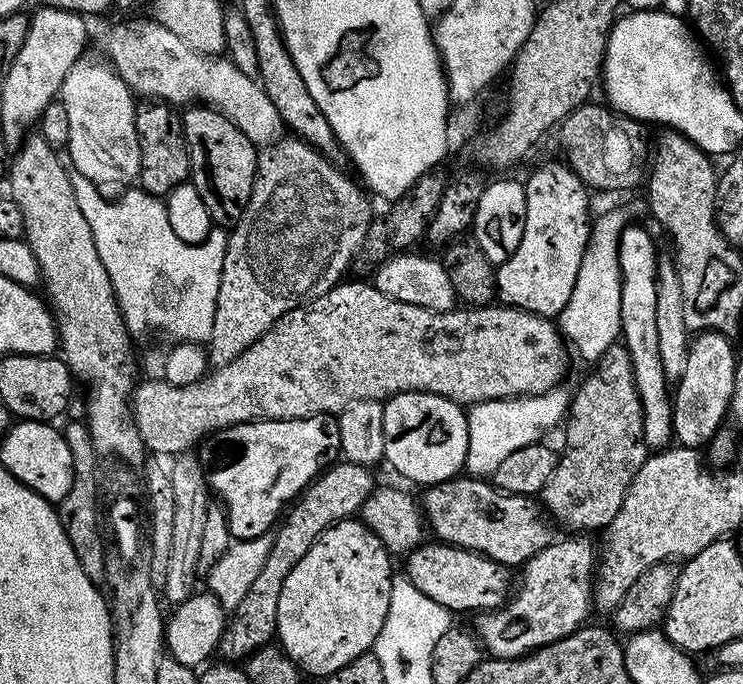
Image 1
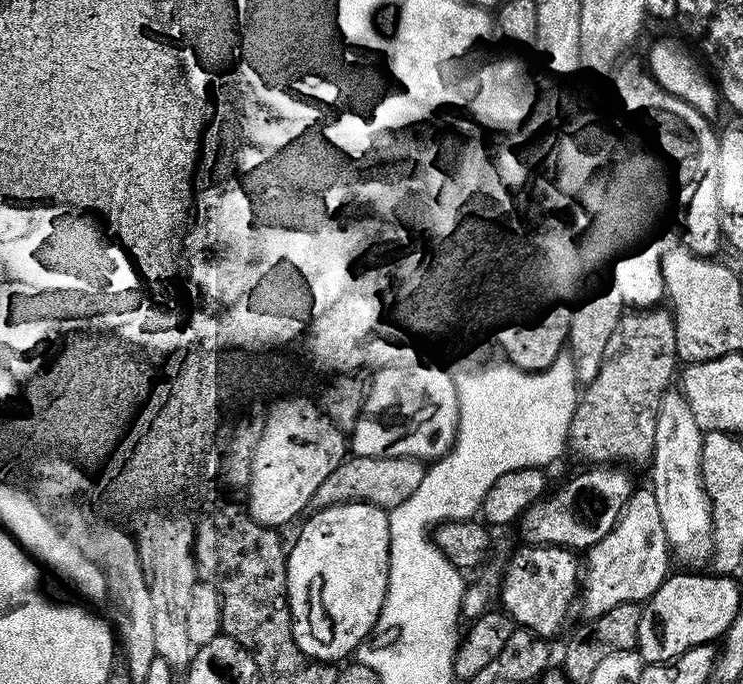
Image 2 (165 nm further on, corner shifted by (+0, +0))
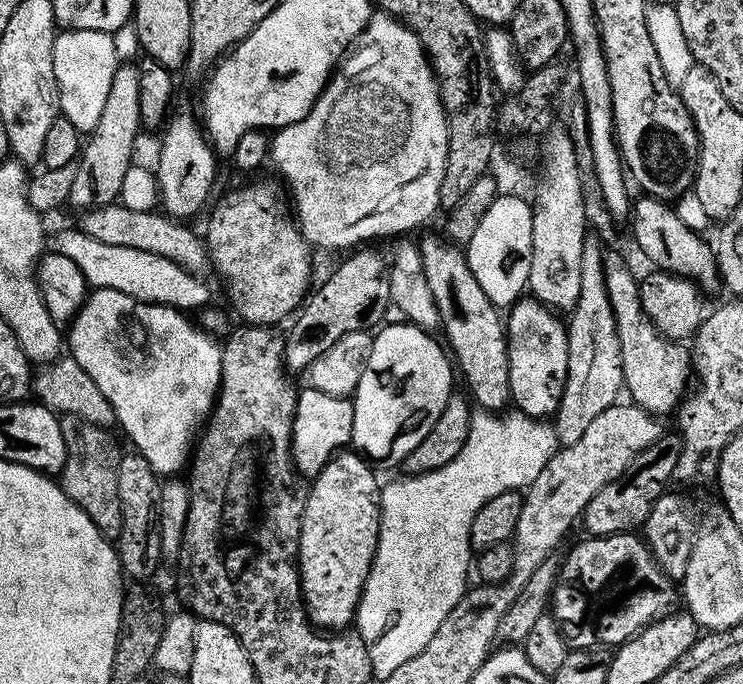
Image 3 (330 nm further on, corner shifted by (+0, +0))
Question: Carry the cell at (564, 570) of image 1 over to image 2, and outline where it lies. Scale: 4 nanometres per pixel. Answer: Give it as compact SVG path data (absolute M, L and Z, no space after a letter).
M637 487L628 504L606 538L598 542L594 547L587 549L582 560L582 579L578 584L578 608L585 612L585 617L595 618L606 614L606 610L614 610L614 606L623 604L640 604L647 602L662 586L662 582L668 579L668 556L670 557L670 545L666 538L666 530L662 526L662 514L658 514L658 502L654 498L651 487Z

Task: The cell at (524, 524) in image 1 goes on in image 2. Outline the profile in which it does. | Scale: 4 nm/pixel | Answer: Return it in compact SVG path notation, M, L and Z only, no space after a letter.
M592 466L584 471L588 472L578 473L565 488L560 489L556 493L553 491L547 498L537 500L535 504L531 504L525 510L518 521L520 536L524 539L521 541L525 545L547 544L550 548L587 550L594 547L598 542L602 542L602 538L606 538L606 534L610 534L610 530L614 530L614 526L628 504L628 499L632 497L634 483L632 484L631 478L624 473L627 471L620 466Z

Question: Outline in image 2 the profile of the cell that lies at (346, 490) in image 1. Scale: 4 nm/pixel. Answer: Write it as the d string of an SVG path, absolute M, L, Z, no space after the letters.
M352 454L344 459L337 468L330 470L330 474L326 474L322 486L318 486L318 490L314 490L311 507L317 510L346 502L366 502L385 510L391 510L402 506L402 502L406 502L406 498L410 498L410 494L414 494L414 490L418 490L425 471L425 461L416 460L413 456L357 456Z

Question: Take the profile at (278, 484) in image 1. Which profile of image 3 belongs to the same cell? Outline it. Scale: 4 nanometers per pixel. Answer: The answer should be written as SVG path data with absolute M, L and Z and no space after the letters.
M305 387L305 392L303 389L296 397L292 427L292 462L297 473L301 477L315 478L333 456L352 444L353 426L354 410L351 399L322 394L322 390Z

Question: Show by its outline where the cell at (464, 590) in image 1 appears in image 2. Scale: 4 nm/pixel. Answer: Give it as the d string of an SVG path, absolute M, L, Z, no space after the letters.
M538 544L535 546L520 546L520 549L517 550L516 554L513 556L512 561L508 564L508 569L502 572L502 579L500 581L500 590L498 593L498 600L501 604L503 611L507 612L509 616L512 617L512 621L517 624L519 627L528 628L532 632L537 632L539 636L543 636L545 638L553 638L552 636L556 636L560 631L564 628L564 623L568 620L568 615L571 614L572 608L574 612L574 605L578 600L578 581L582 576L582 568L578 563L578 556L576 560L577 553L570 548L550 548L547 544Z

